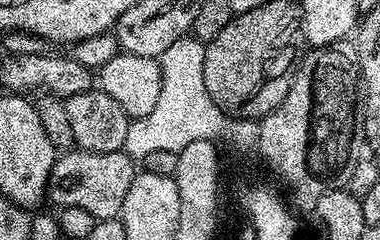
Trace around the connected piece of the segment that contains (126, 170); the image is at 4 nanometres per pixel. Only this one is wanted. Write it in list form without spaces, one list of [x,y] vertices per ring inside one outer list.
[[[72,150],[58,156],[53,170],[49,176],[49,187],[47,190],[48,200],[54,201],[57,207],[80,207],[83,211],[99,221],[120,218],[123,199],[127,199],[127,191],[131,188],[131,179],[139,172],[138,166],[129,154],[125,152],[91,153],[85,150]]]

